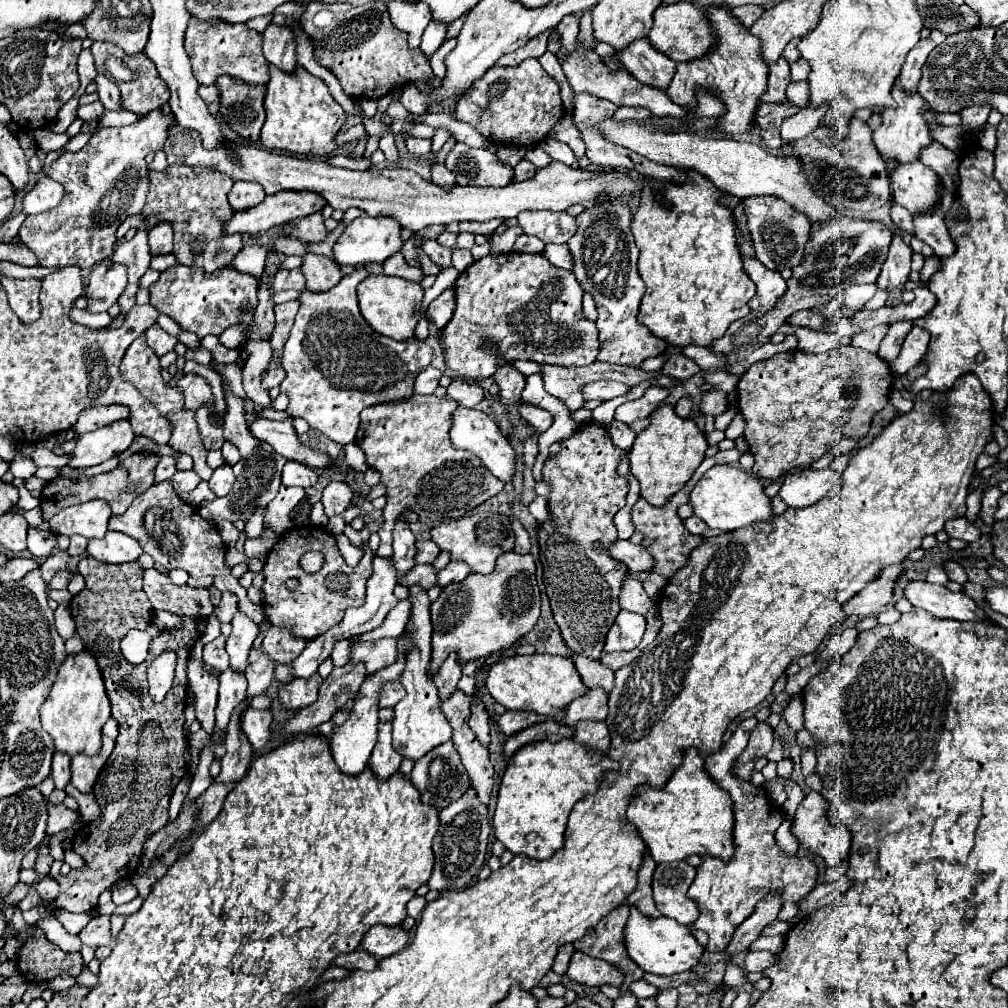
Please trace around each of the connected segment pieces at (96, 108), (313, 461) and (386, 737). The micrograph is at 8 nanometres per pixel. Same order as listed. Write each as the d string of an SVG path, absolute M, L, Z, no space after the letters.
M100 101L92 104L80 106L77 110L77 115L83 121L99 119L104 111L104 107Z
M258 418L258 420L254 420L250 424L250 432L258 440L270 444L286 460L302 462L302 464L306 464L310 468L316 468L316 470L332 466L332 460L330 460L330 456L326 452L308 448L298 440L292 418L288 418L288 424L278 424L278 422L272 422L272 420Z
M380 722L380 734L378 742L370 756L370 770L378 780L392 778L400 768L402 756L394 752L392 748L392 736L390 736L390 722Z

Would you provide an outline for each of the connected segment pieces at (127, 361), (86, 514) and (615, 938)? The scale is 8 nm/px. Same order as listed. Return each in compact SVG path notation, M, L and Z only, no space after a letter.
M144 334L136 338L122 358L122 378L130 380L146 400L150 400L158 412L164 416L166 412L182 410L184 396L176 386L170 386L160 376L158 356L150 346L146 346Z
M90 500L78 506L64 508L58 516L54 516L48 524L54 534L74 536L80 534L84 538L102 538L106 534L106 526L110 520L110 506L102 500Z
M620 904L616 910L606 914L596 926L592 926L582 938L574 942L576 950L592 958L606 960L616 968L620 968L626 976L624 984L630 984L634 978L638 978L632 974L636 972L632 968L638 968L638 966L634 960L628 958L628 952L624 946L624 926L628 916L630 916L628 904Z

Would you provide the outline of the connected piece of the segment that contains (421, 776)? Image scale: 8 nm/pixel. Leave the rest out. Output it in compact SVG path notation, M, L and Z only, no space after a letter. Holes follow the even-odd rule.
M444 742L442 746L430 750L430 754L422 756L414 764L414 770L408 778L418 788L420 800L436 810L446 808L470 788L470 778L452 742ZM434 760L442 762L442 772L438 776L430 776L430 764Z

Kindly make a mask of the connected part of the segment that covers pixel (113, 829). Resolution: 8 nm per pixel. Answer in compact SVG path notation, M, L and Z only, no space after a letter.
M84 556L78 564L78 572L84 576L86 580L86 590L82 590L78 596L72 598L70 602L70 610L72 616L76 620L76 632L78 636L84 640L84 646L88 652L92 652L98 660L98 666L102 670L104 682L106 682L106 692L108 698L112 702L112 716L118 722L120 734L116 738L116 748L108 758L108 764L104 766L104 770L100 772L92 794L98 802L98 806L102 808L102 816L96 822L90 822L88 826L82 826L82 830L76 832L76 836L72 838L72 850L82 856L84 860L84 868L80 870L70 870L66 876L56 876L56 882L60 884L60 896L56 898L56 906L64 908L68 912L92 912L98 904L98 896L106 890L110 890L116 882L124 880L124 878L132 878L136 874L138 862L140 862L140 854L142 854L142 846L146 842L146 838L150 836L150 832L160 830L162 826L166 826L168 822L168 802L170 796L176 788L176 784L184 778L186 774L186 752L188 752L188 740L184 736L184 706L186 706L186 690L188 690L188 682L186 682L186 662L190 656L190 648L196 642L196 636L192 632L196 632L198 628L204 632L206 620L204 618L184 618L184 628L182 630L168 630L162 632L158 638L152 638L150 642L150 662L162 654L164 650L174 650L178 656L176 662L176 676L172 682L172 688L168 692L168 696L162 702L154 702L148 694L148 680L146 680L146 668L148 664L128 664L120 652L120 642L126 636L128 630L132 628L144 628L150 624L150 616L152 616L152 606L142 590L142 574L144 568L138 562L130 562L130 564L104 564L94 560L92 556Z

